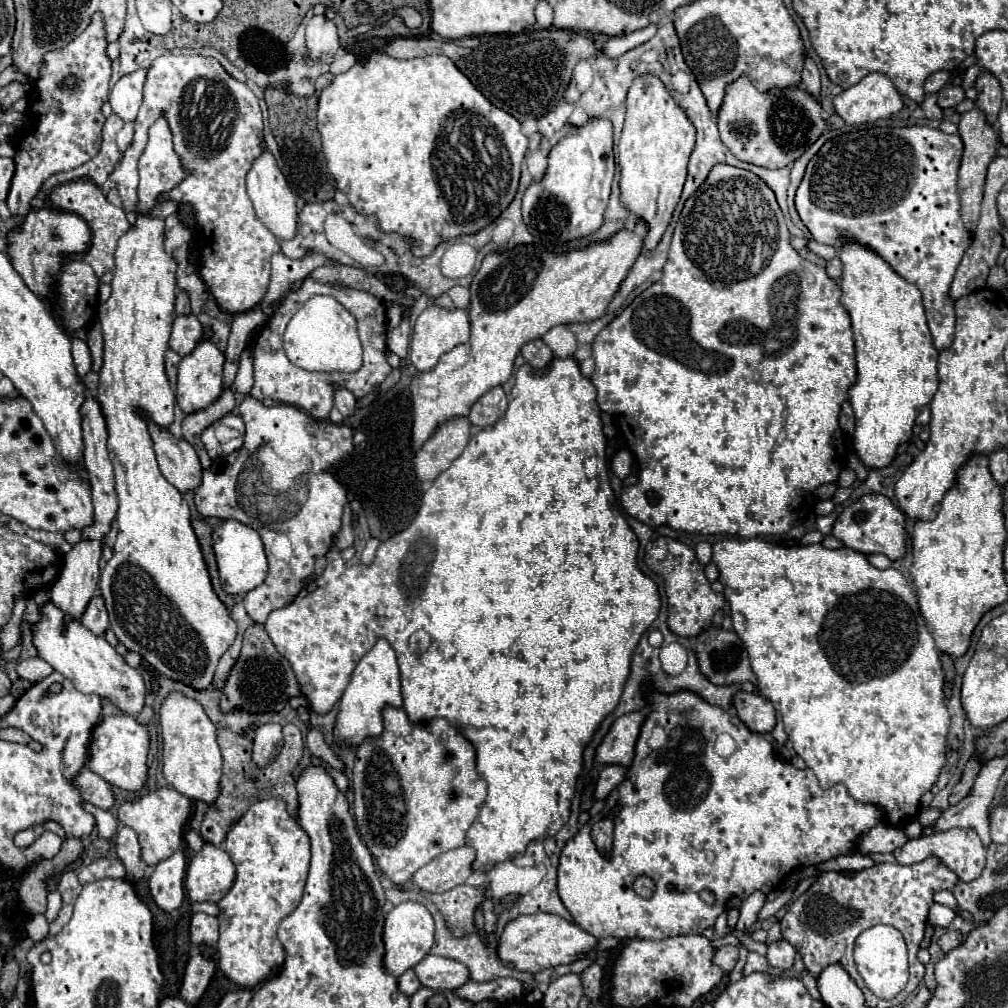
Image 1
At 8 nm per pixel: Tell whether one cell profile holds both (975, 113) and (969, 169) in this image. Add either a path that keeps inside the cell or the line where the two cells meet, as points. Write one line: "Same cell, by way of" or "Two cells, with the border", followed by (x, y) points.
Same cell, by way of (978, 142)

